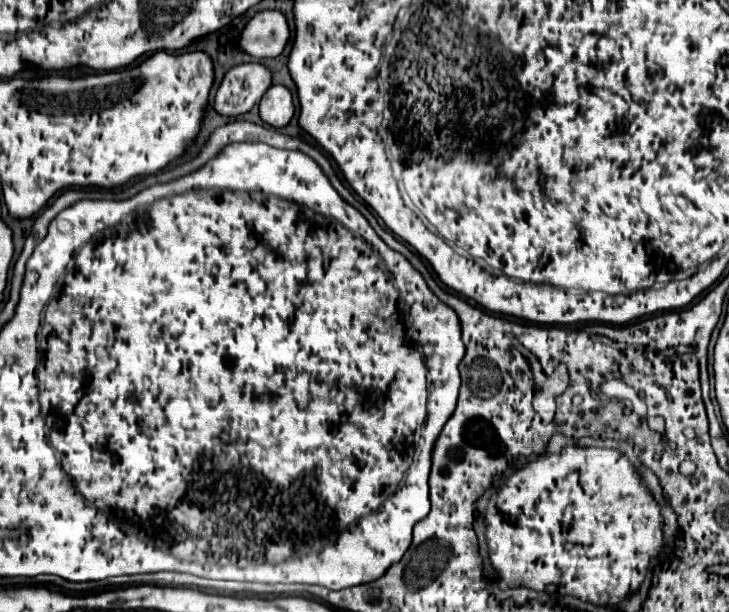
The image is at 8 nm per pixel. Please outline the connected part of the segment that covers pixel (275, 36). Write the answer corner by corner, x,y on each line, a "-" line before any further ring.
278,10
258,12
242,30
238,44
240,50
252,58
276,58
282,54
290,38
286,16

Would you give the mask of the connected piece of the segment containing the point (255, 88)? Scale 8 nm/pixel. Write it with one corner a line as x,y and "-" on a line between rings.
240,64
226,72
214,96
214,110
222,116
246,114
272,84
272,74
262,64

